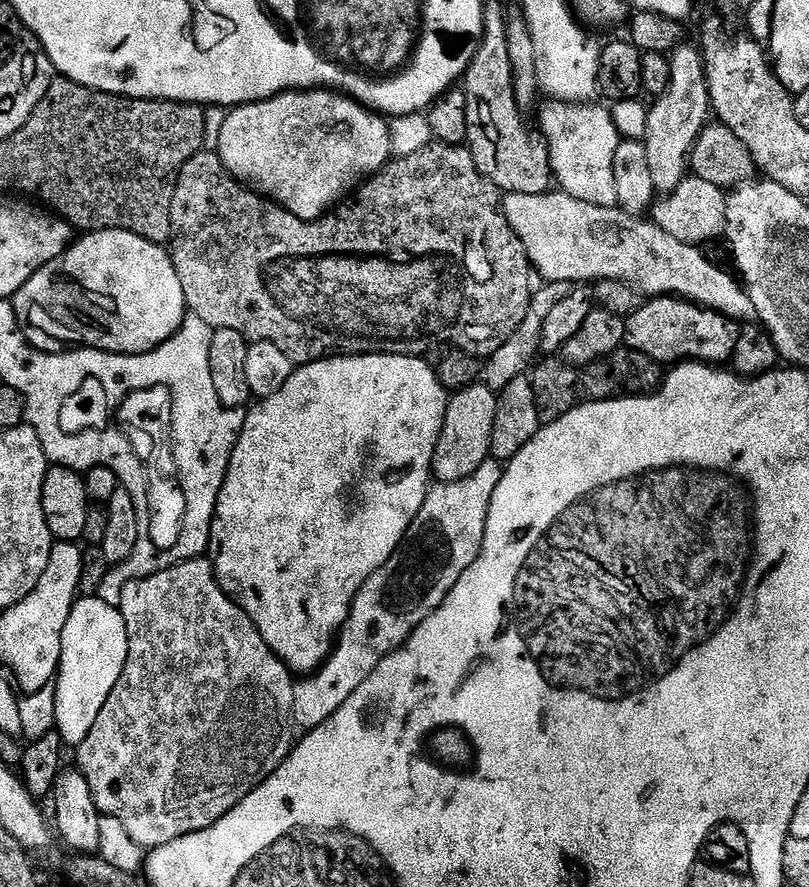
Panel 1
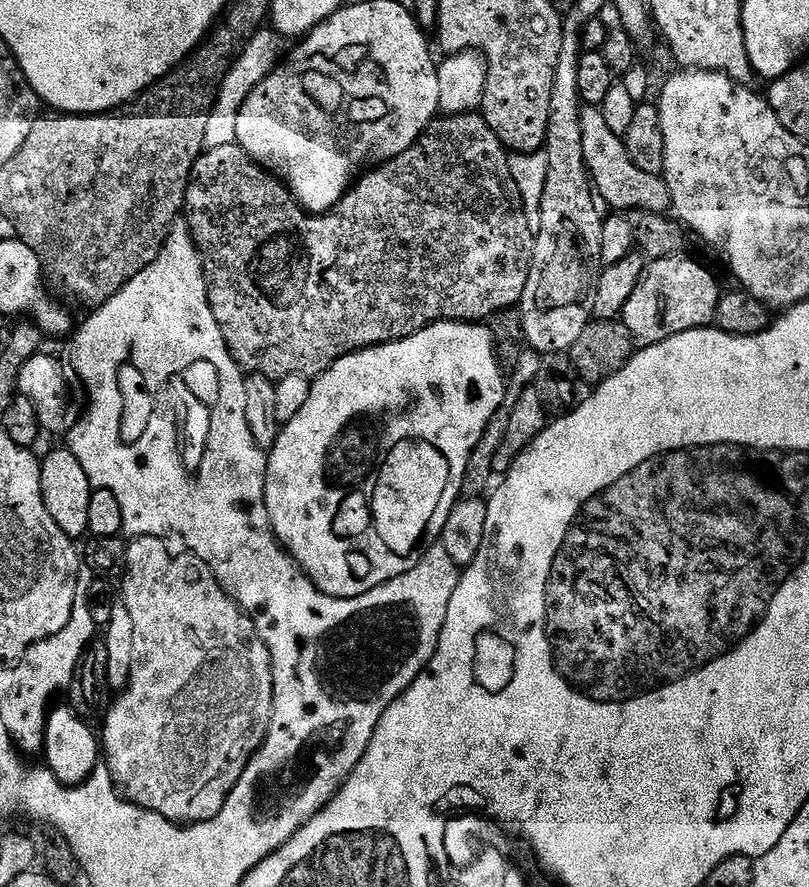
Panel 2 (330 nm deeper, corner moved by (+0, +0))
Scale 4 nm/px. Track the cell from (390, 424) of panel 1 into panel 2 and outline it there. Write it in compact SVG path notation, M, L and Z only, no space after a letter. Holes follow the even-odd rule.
M441 320L439 324L430 324L421 332L415 332L401 340L391 340L388 344L376 344L361 352L351 352L315 377L311 385L306 406L302 406L302 410L298 410L298 414L294 414L294 418L290 418L290 422L281 427L280 436L267 453L264 501L272 523L272 532L279 540L280 547L300 565L304 575L317 590L335 599L358 598L367 591L406 574L419 562L423 553L439 541L446 526L446 518L450 518L452 507L461 499L470 454L473 454L484 432L493 427L492 419L495 418L496 411L505 407L506 376L496 358L492 335L483 323Z

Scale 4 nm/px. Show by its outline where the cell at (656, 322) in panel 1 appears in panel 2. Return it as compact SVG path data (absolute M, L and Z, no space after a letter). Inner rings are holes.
M684 254L649 261L641 274L630 302L623 308L620 320L637 347L648 347L690 329L709 327L714 321L722 295L713 274Z

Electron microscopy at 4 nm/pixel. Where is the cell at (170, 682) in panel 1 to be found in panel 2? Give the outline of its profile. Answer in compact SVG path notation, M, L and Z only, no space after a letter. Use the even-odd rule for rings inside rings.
M129 551L126 556L126 575L124 580L124 596L122 596L122 603L126 606L126 610L130 612L130 622L134 626L134 650L132 651L132 669L130 670L130 678L128 679L127 688L119 693L120 696L116 700L116 705L109 710L104 716L104 736L102 732L102 760L103 763L110 770L112 781L115 782L116 787L121 796L128 800L131 804L137 804L140 808L150 810L154 814L162 814L162 818L171 820L173 824L199 824L202 820L213 820L217 814L222 810L222 806L226 802L226 798L231 794L232 788L239 782L241 776L244 774L244 768L248 765L248 761L252 759L252 755L256 753L256 749L264 742L264 737L268 734L268 723L272 720L272 659L268 653L268 647L260 638L260 633L256 631L256 626L253 617L245 612L239 604L236 603L232 597L226 594L226 590L216 581L216 577L212 575L209 568L205 568L195 556L191 554L184 554L181 558L180 564L172 564L168 568L168 577L165 578L164 584L160 584L160 580L156 577L154 569L148 565L148 556L144 552Z

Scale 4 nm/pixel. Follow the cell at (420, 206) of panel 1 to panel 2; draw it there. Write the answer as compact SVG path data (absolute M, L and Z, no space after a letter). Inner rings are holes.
M463 112L457 116L444 114L433 120L423 136L402 154L365 171L329 212L313 214L305 212L291 192L271 172L264 171L255 160L250 159L239 144L214 146L201 152L196 165L192 167L192 178L184 192L182 216L204 262L208 301L218 322L218 330L222 330L222 338L236 363L245 373L266 376L273 382L282 376L315 378L351 352L361 352L376 344L401 340L415 332L421 332L430 324L439 324L441 320L484 322L495 312L515 309L528 283L524 235L527 232L527 236L529 235L530 226L528 230L528 224L524 221L526 212L520 203L520 192L510 174L508 158L509 153L500 139L488 129L483 116L476 112Z

